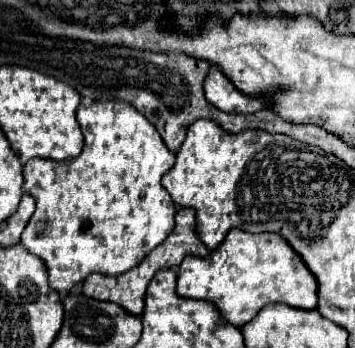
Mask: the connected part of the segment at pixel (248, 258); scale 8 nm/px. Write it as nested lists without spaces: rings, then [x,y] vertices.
[[[231,228],[223,244],[209,252],[209,256],[187,256],[181,262],[177,292],[183,294],[183,298],[211,300],[219,308],[221,316],[239,328],[263,306],[273,302],[283,302],[303,310],[311,310],[319,302],[317,278],[281,234],[249,234],[239,228]]]

